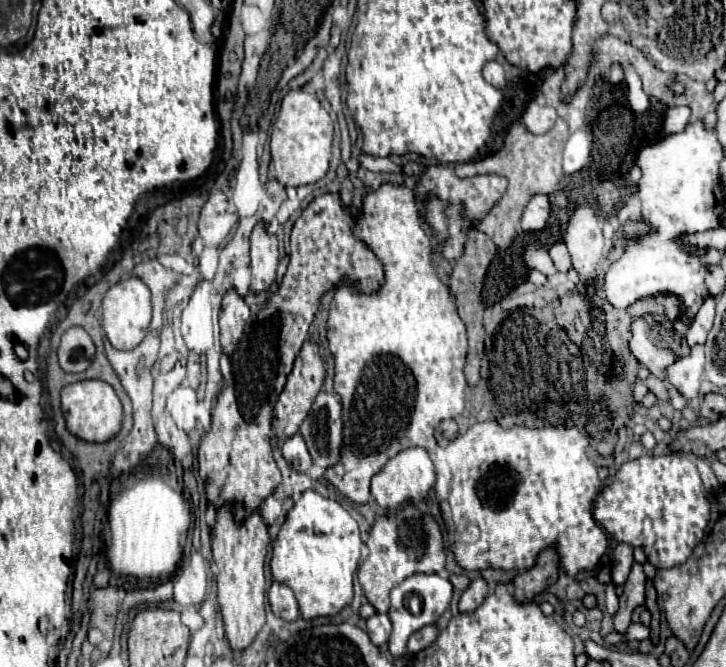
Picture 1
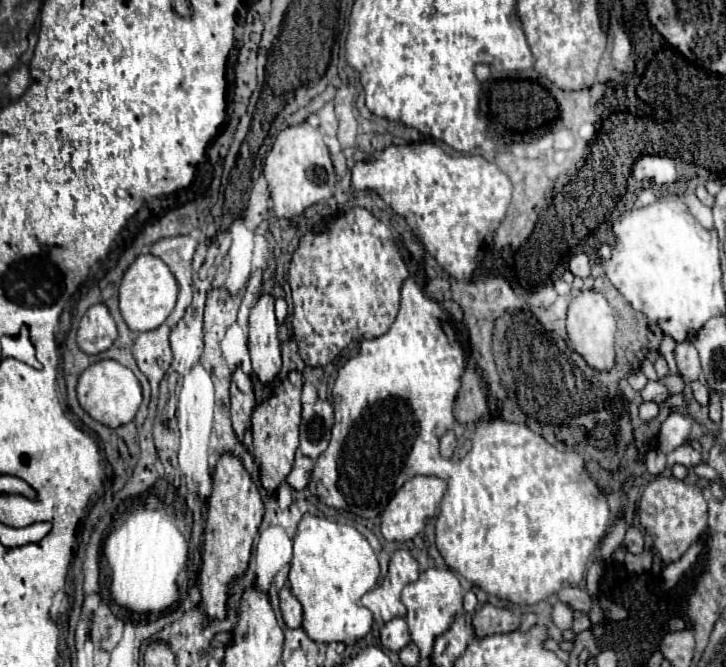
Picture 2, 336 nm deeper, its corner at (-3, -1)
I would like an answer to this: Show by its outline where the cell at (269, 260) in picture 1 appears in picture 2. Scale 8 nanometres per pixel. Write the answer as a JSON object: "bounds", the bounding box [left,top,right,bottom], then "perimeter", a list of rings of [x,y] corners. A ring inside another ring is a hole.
{"bounds":[250,294,280,384],"perimeter":[[[262,294],[250,312],[250,360],[252,370],[262,384],[272,382],[280,368],[280,340],[278,340],[278,324],[274,316],[274,298],[270,294]]]}

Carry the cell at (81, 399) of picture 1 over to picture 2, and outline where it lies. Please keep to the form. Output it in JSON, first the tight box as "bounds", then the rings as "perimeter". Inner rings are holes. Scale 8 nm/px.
{"bounds":[76,360,142,428],"perimeter":[[[100,360],[100,362],[90,364],[82,372],[76,390],[78,390],[80,406],[94,420],[98,420],[110,428],[128,424],[136,416],[136,412],[142,404],[142,386],[140,386],[138,378],[134,376],[134,372],[130,368],[126,368],[124,364],[120,364],[116,360]]]}

